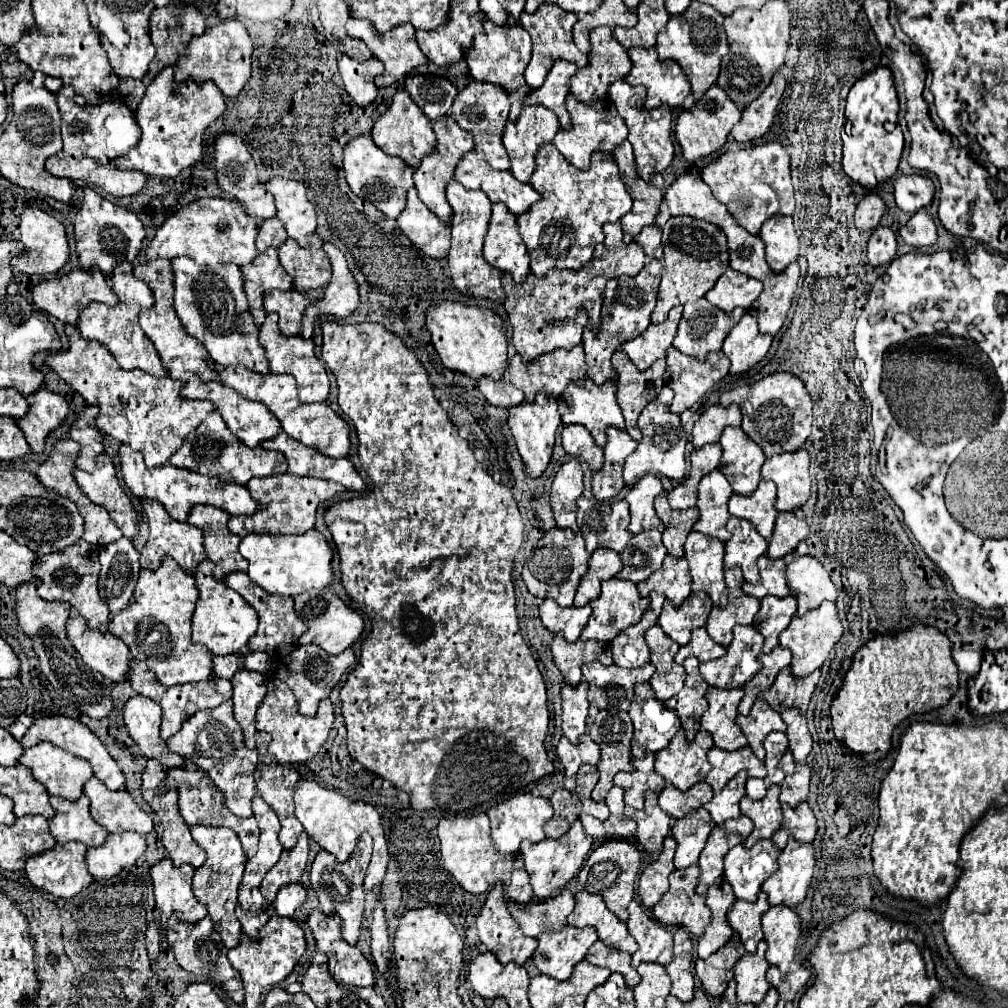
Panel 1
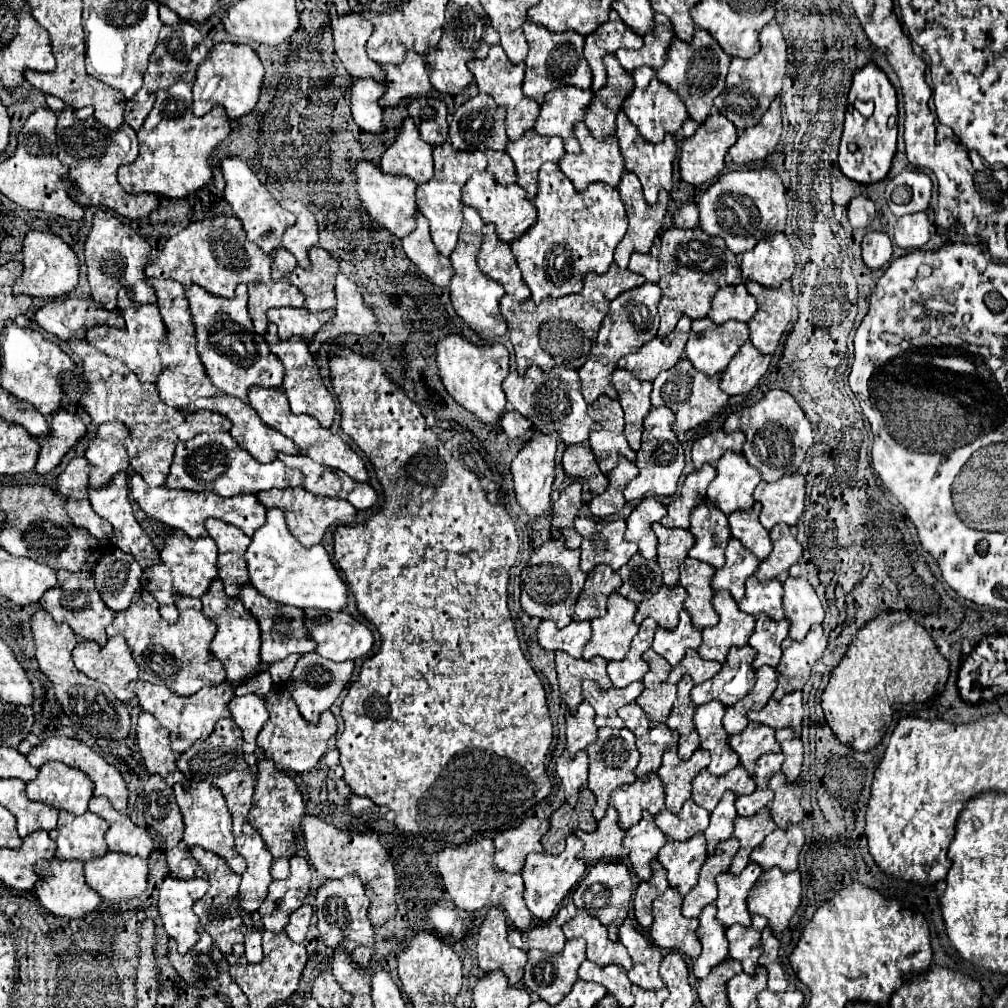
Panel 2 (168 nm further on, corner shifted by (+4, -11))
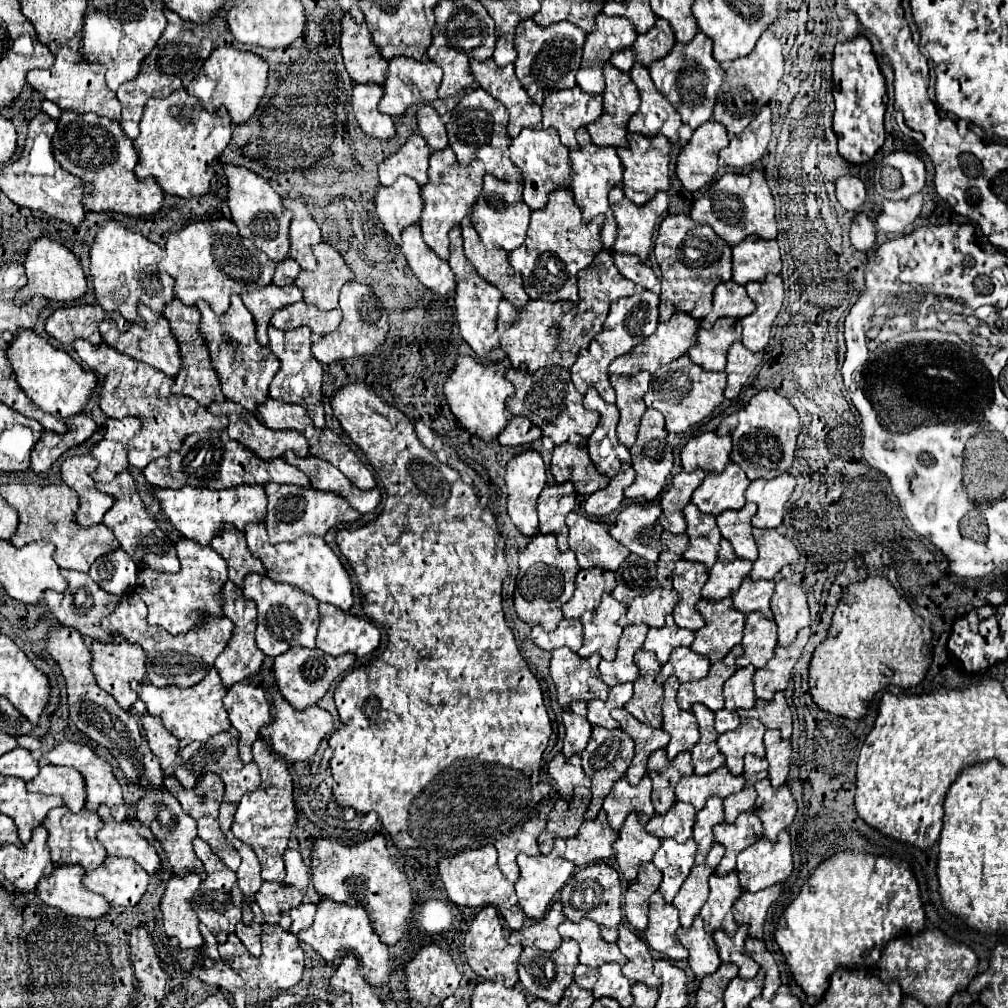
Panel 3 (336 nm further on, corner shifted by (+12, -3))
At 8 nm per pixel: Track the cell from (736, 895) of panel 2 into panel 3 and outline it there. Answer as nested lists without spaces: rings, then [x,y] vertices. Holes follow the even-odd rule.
[[[737,870],[729,872],[727,876],[711,874],[709,876],[709,898],[703,904],[703,922],[707,932],[715,932],[719,928],[725,928],[727,934],[733,934],[739,924],[733,920],[731,906],[741,894],[741,884]]]

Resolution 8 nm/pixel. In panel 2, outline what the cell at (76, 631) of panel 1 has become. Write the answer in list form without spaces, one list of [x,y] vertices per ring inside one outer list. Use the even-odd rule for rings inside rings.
[[[113,636],[105,646],[99,646],[97,642],[77,644],[73,662],[85,676],[107,684],[119,700],[129,702],[133,698],[129,692],[125,698],[125,686],[139,678],[139,666],[131,656],[125,636]]]

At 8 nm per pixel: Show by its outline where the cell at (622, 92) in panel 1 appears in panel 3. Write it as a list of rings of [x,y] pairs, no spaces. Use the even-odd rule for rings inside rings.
[[[627,134],[629,146],[627,148],[617,148],[617,154],[621,158],[623,164],[623,192],[625,196],[635,202],[637,206],[645,204],[647,200],[651,200],[655,196],[657,190],[667,190],[669,188],[669,150],[671,150],[671,142],[657,134],[653,138],[649,138],[649,144],[645,146],[645,136],[641,134]]]

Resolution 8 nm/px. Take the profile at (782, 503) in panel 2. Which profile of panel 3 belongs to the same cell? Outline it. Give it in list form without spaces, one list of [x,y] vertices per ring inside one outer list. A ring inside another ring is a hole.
[[[781,474],[777,478],[771,478],[771,480],[753,480],[745,492],[745,498],[749,502],[755,502],[757,504],[757,514],[753,516],[753,526],[755,528],[777,528],[783,520],[783,514],[785,514],[785,504],[787,500],[791,498],[793,490],[795,490],[797,482],[791,474]]]

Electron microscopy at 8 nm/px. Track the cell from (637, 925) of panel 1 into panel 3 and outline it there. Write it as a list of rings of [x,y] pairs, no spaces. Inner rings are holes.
[[[619,926],[619,950],[629,958],[629,962],[623,966],[623,976],[631,982],[645,982],[647,986],[659,986],[661,980],[653,974],[653,956],[649,946],[641,940],[637,932],[633,932],[629,926]]]

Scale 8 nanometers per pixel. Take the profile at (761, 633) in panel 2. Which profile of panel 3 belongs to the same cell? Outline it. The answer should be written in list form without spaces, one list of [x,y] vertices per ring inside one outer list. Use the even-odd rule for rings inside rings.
[[[761,612],[747,614],[747,624],[743,630],[745,646],[743,658],[737,658],[737,666],[755,666],[763,668],[773,656],[777,646],[777,624],[773,620],[767,620]]]

